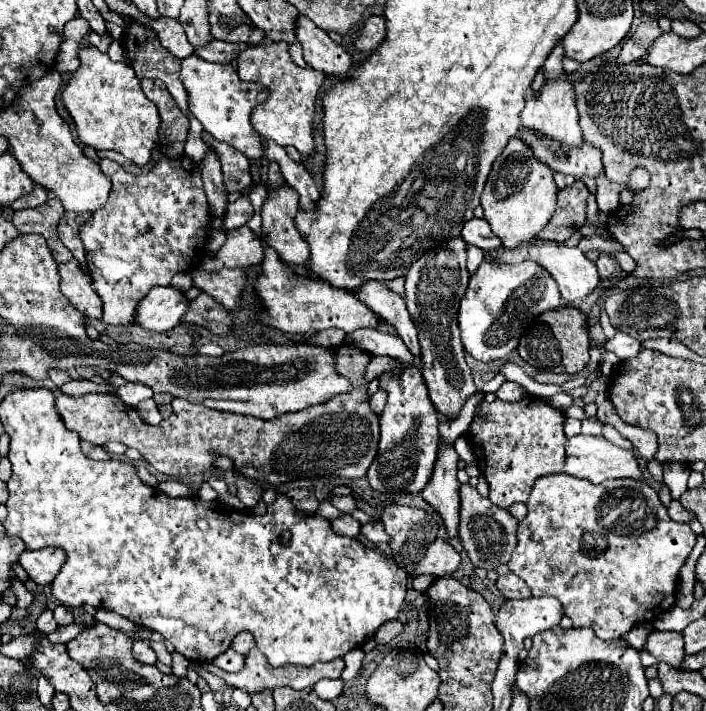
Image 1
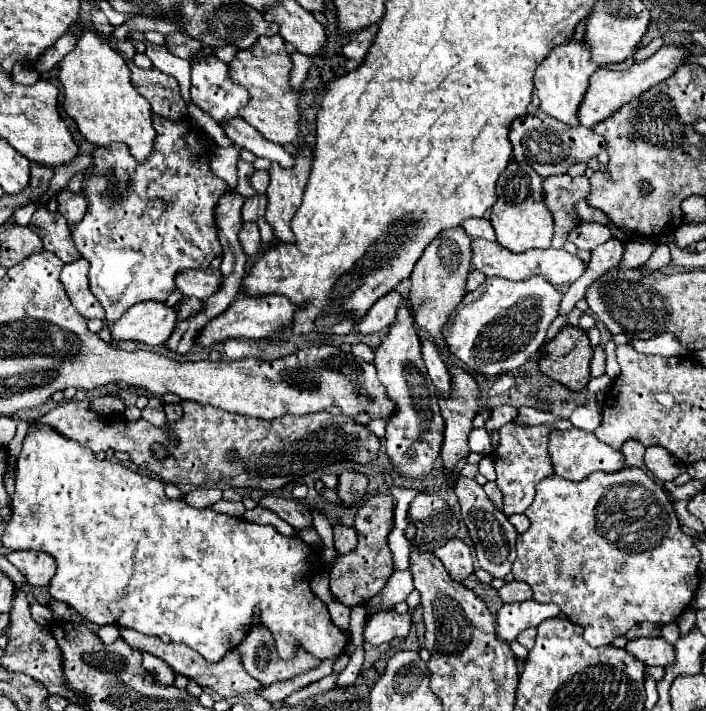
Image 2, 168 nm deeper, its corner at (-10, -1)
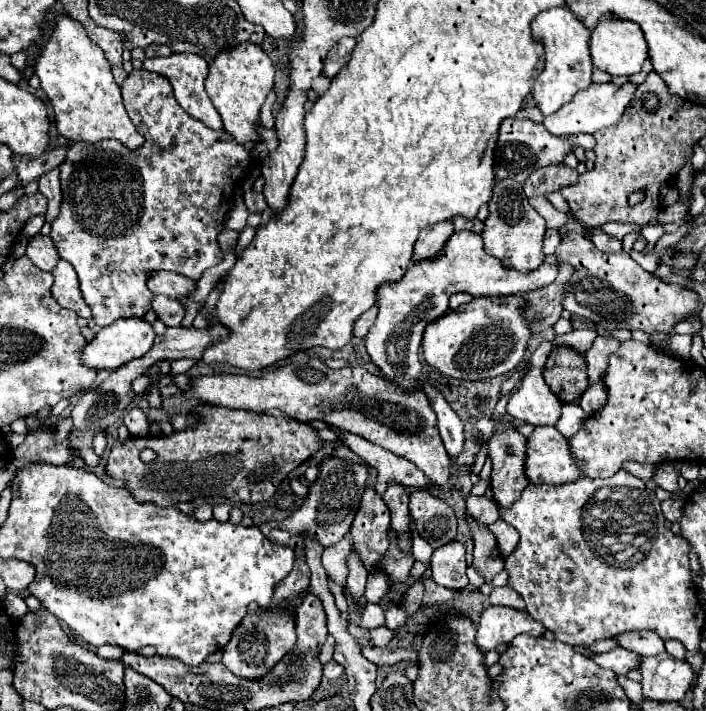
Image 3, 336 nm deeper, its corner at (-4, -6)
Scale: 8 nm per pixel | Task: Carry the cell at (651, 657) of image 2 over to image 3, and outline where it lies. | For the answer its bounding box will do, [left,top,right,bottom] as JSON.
[594,648,642,676]

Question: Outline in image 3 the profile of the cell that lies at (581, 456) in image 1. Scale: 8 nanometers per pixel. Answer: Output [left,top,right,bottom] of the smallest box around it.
[526,426,580,484]

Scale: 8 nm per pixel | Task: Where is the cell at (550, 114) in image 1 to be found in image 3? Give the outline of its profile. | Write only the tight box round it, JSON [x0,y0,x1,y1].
[532,8,592,116]

